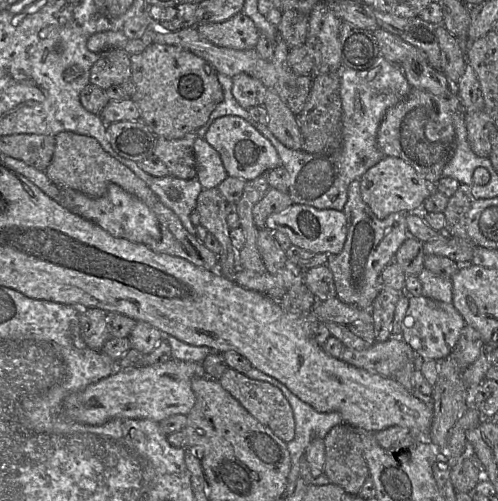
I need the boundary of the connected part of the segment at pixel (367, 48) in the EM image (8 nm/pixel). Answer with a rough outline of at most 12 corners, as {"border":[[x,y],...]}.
{"border":[[341,21],[342,66],[372,67],[381,55],[372,32]]}

